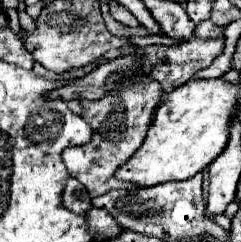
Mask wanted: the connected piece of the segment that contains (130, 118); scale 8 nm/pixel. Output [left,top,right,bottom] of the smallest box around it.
[61,68,163,198]

